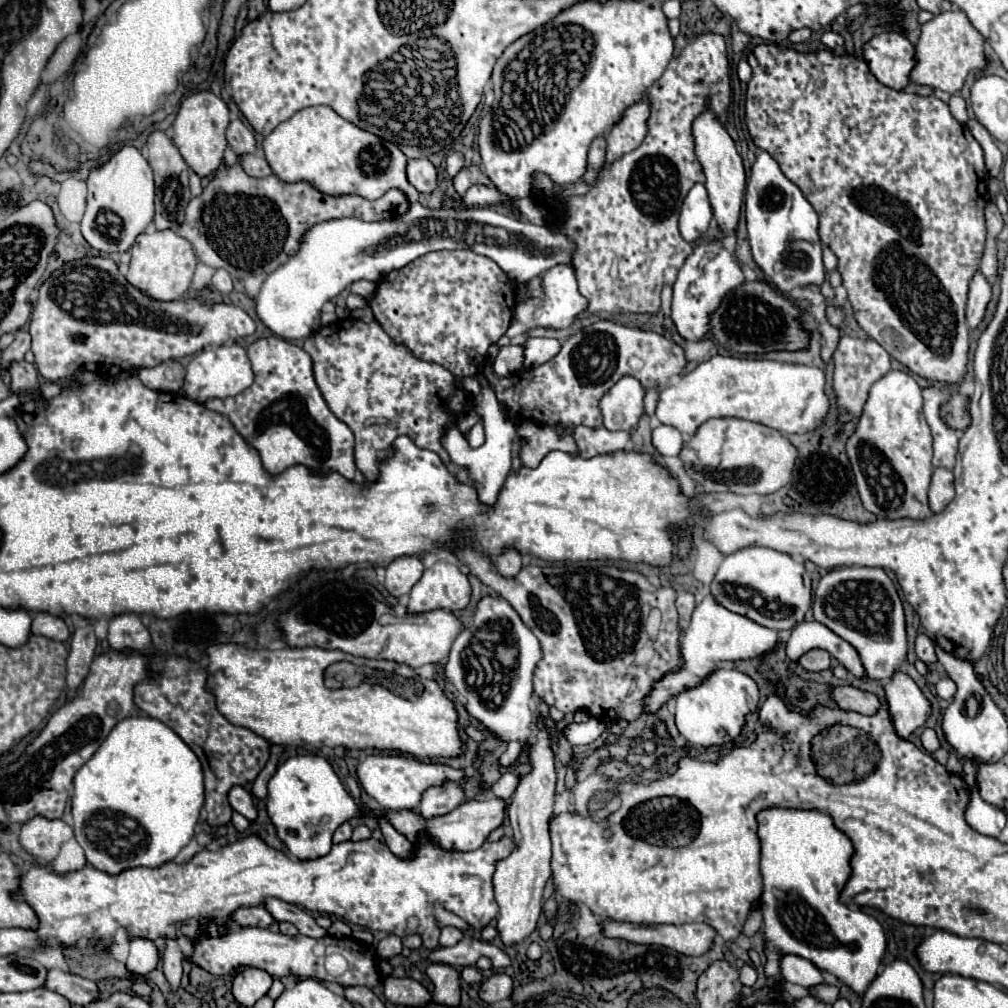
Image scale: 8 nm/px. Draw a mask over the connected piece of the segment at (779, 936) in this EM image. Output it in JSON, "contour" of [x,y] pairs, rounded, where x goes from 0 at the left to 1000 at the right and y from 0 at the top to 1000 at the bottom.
{"contour":[[[767,801],[755,805],[751,814],[759,878],[755,906],[759,912],[761,975],[771,977],[775,973],[773,949],[789,945],[803,951],[814,963],[826,958],[842,963],[837,975],[854,987],[874,957],[878,926],[864,908],[844,904],[832,896],[832,884],[836,876],[840,876],[840,868],[844,868],[844,834],[824,816],[824,811],[814,805]]]}

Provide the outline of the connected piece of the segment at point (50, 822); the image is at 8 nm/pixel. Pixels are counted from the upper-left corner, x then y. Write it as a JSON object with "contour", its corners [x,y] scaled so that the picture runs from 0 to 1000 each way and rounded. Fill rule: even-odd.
{"contour":[[[33,811],[21,818],[19,834],[21,840],[37,850],[43,856],[53,854],[59,848],[61,836],[72,830],[72,822],[61,813],[47,813],[47,811]]]}

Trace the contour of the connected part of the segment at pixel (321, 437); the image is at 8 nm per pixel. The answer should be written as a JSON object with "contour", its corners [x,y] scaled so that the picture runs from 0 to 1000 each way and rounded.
{"contour":[[[277,334],[255,336],[247,344],[253,370],[251,382],[233,394],[207,396],[203,404],[225,412],[243,438],[257,447],[261,463],[271,471],[301,459],[314,467],[330,465],[342,475],[352,475],[350,430],[324,404],[311,374],[309,354],[299,344]]]}

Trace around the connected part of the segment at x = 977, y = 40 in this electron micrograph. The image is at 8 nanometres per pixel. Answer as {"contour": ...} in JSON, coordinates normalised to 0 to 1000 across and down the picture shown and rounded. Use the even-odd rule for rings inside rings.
{"contour":[[[939,11],[926,17],[922,23],[914,25],[912,41],[908,43],[908,66],[904,68],[902,80],[910,84],[920,84],[939,92],[953,90],[957,76],[963,68],[971,70],[977,66],[975,35],[961,23],[955,11]]]}

